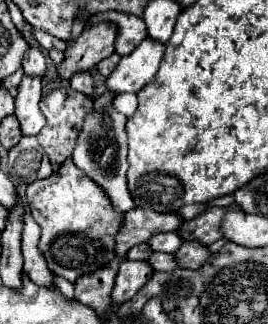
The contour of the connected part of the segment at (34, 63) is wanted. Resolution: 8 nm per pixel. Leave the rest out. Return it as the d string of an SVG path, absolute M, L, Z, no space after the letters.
M31 47L29 53L25 55L25 61L23 61L23 71L27 77L43 77L45 71L47 71L47 65L45 65L45 55Z

